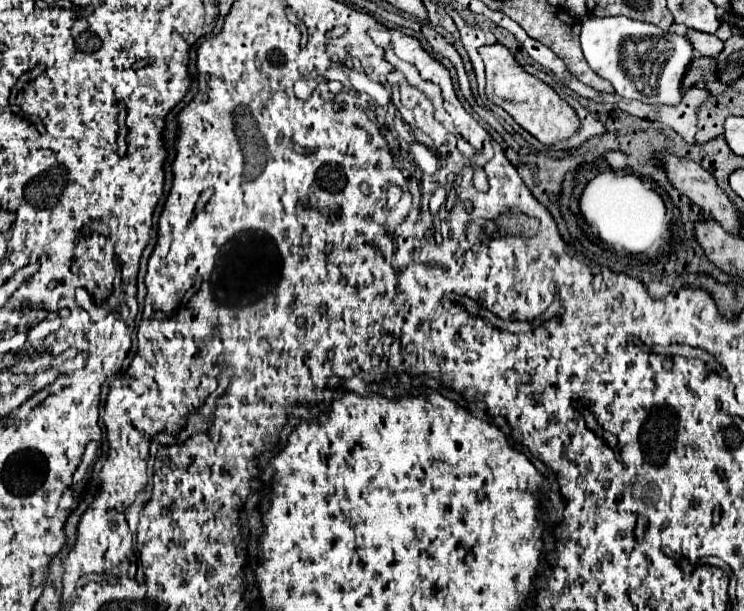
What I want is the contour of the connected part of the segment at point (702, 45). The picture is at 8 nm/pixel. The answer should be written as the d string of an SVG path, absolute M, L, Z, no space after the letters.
M688 31L686 37L692 41L696 55L718 57L718 53L722 53L722 49L724 49L724 43L716 35L706 35L700 31Z

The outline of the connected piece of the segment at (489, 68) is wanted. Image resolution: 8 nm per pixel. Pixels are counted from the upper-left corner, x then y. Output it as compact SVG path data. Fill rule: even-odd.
M502 43L484 45L484 47L480 47L480 55L486 65L486 95L488 95L488 99L494 105L500 105L506 113L510 113L512 119L522 129L526 129L532 137L536 137L544 145L552 145L556 141L572 137L578 131L580 121L578 121L574 109L564 99L560 99L552 87L548 87L538 77L526 73L514 61L508 47L504 47Z

